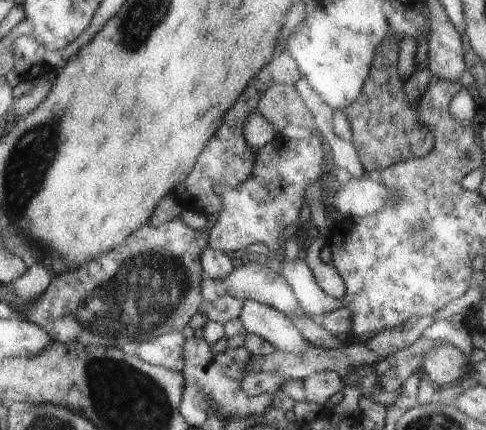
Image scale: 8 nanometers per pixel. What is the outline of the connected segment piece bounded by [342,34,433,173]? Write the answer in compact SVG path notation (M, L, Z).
M393 34L379 43L375 60L370 63L361 90L342 112L350 127L351 139L364 171L383 171L385 166L425 156L432 148L433 140L427 128L417 122L415 103L407 100L403 91L405 80L397 75L398 46L400 37Z

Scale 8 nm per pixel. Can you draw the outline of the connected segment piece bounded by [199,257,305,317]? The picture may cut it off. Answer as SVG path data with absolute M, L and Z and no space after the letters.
M252 257L249 260L243 261L238 267L234 267L225 278L205 278L201 280L201 299L203 302L213 302L217 300L219 296L228 295L240 300L255 301L278 312L281 312L285 317L287 314L303 314L301 306L297 304L293 297L292 291L285 283L285 280L281 278L279 273L272 272L269 267L261 263L256 257Z

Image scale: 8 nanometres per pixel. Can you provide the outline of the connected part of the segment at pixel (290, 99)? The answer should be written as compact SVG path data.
M274 82L265 88L260 93L256 112L277 130L287 125L313 127L311 114L289 84Z

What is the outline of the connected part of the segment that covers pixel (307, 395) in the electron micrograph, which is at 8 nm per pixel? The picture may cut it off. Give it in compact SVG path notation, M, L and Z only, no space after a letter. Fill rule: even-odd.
M334 371L315 372L302 380L305 402L321 406L332 395L343 390L342 378Z

